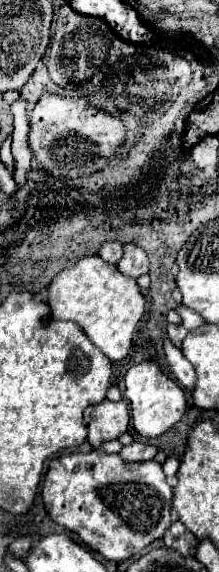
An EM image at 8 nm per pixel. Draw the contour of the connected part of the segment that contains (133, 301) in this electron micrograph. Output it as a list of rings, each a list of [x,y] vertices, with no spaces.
[[[95,256],[79,258],[73,266],[61,270],[47,288],[47,304],[55,320],[77,322],[91,342],[113,362],[127,356],[131,336],[145,310],[145,298],[135,280],[129,280],[115,264]]]

